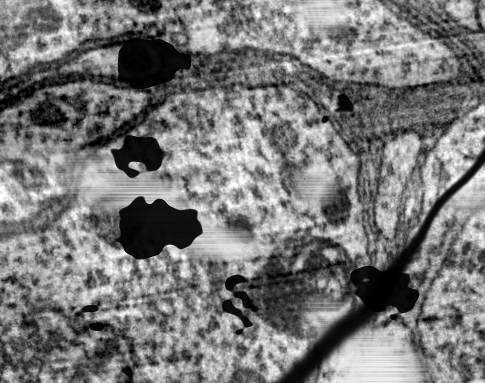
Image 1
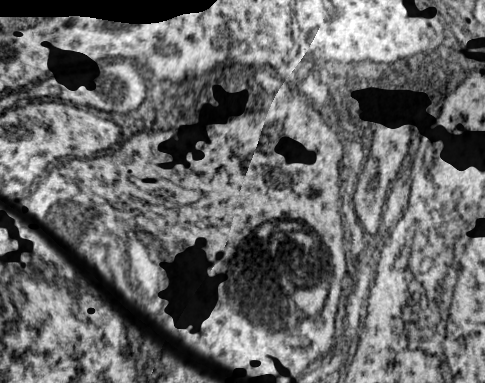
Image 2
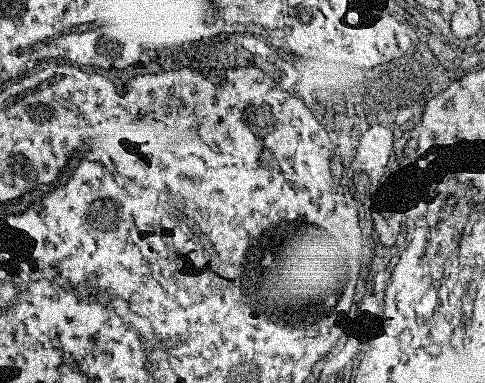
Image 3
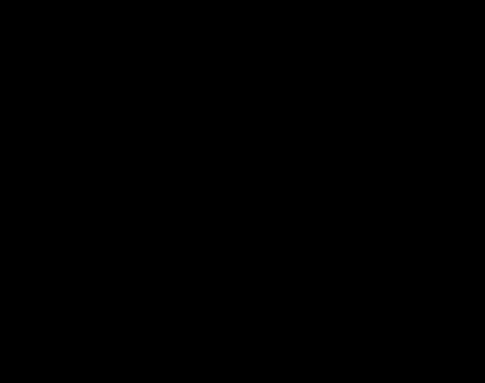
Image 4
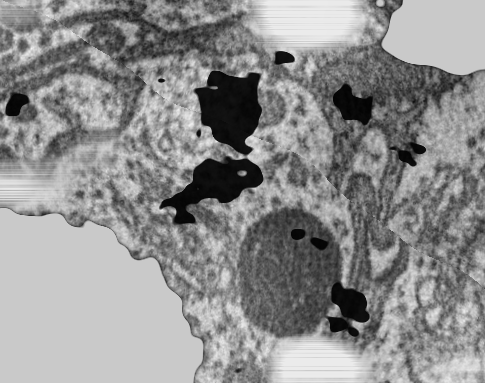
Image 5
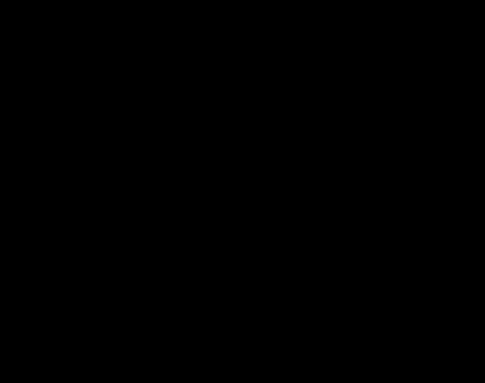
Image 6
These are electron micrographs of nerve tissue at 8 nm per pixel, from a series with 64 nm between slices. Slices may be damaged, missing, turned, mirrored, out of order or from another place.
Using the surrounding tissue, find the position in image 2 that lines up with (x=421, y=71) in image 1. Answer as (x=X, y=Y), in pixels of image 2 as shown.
(x=411, y=43)

